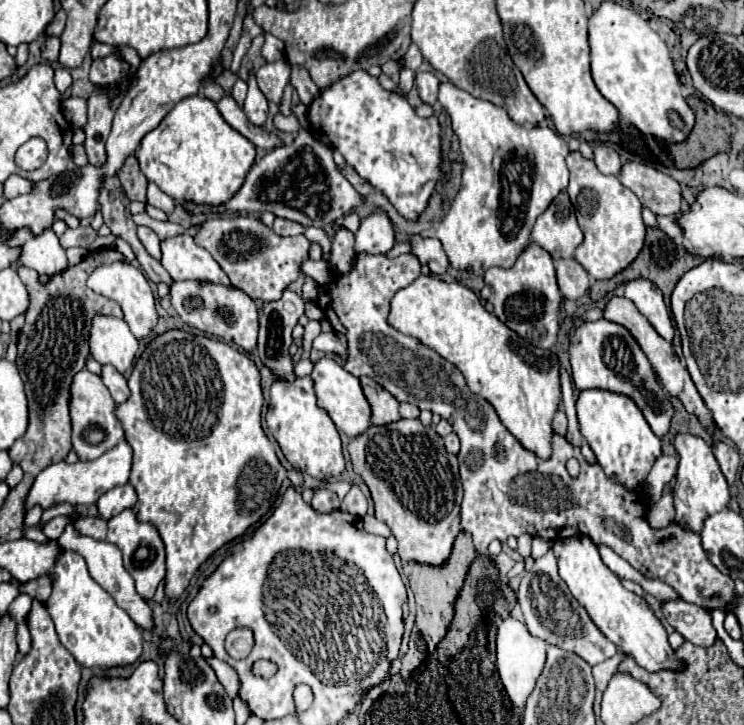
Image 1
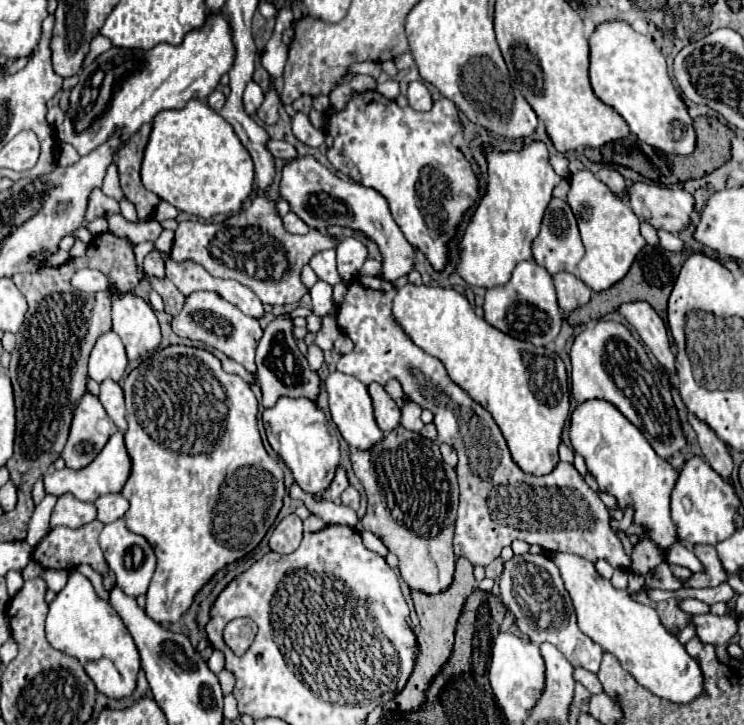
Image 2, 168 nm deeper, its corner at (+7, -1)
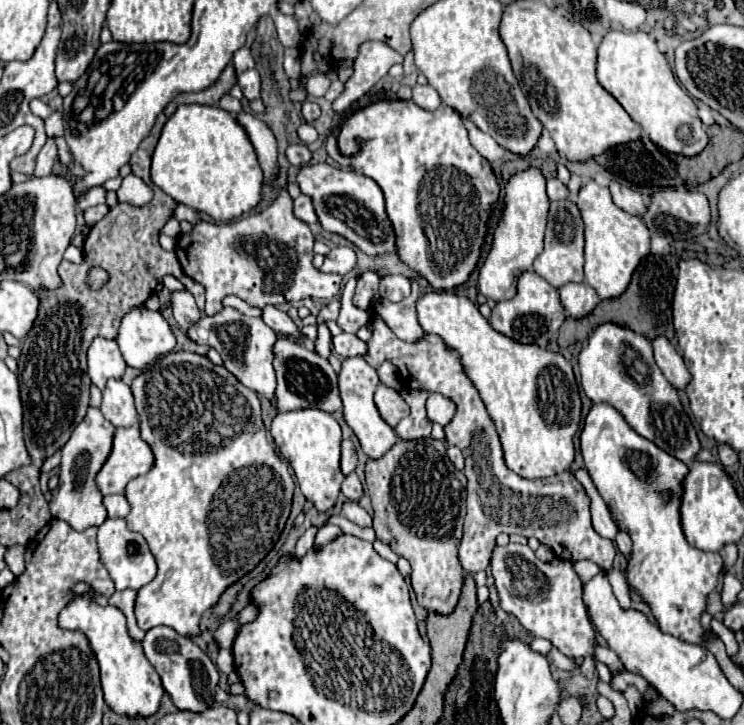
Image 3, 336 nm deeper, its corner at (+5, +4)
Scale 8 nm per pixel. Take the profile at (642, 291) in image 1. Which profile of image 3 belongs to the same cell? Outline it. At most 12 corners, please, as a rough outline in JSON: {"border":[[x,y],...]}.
{"border":[[665,336],[653,340],[655,362],[677,390],[685,390],[691,374]]}

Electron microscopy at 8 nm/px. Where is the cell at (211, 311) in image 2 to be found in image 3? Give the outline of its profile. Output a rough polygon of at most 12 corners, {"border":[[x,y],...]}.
{"border":[[223,308],[189,328],[275,406],[273,346],[261,320]]}

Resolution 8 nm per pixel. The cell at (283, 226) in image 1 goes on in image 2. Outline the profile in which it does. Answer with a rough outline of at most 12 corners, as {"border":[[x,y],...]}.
{"border":[[291,211],[283,217],[289,233],[305,235],[309,227]]}

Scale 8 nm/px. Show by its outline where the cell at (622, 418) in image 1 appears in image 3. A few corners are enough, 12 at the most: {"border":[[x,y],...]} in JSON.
{"border":[[611,404],[585,468],[633,550],[625,578],[657,626],[705,644],[723,558],[683,538],[689,468]]}

